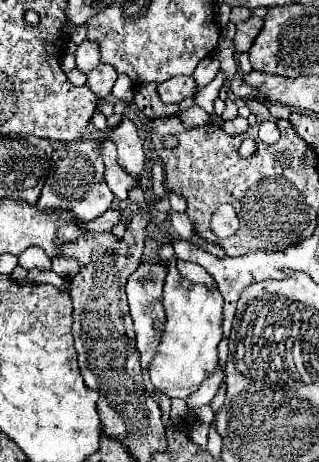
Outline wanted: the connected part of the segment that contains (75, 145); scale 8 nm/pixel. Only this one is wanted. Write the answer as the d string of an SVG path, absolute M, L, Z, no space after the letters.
M77 139L71 143L69 141L61 143L53 151L49 177L43 185L37 207L41 207L41 209L59 207L59 209L71 211L81 221L91 221L91 219L101 217L101 213L105 213L111 207L113 193L103 179L105 167L103 167L101 157L97 155L97 147L99 147L97 139L93 139L93 141L91 139Z

